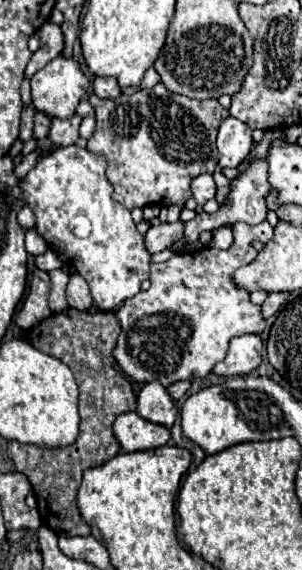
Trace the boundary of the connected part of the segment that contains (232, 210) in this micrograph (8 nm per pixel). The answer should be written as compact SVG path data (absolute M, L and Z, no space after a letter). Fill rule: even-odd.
M256 160L256 162L250 162L250 164L244 164L244 162L242 162L238 168L240 168L240 176L238 176L236 180L232 180L232 192L230 192L230 196L228 196L226 206L222 206L216 214L206 214L206 212L202 212L202 214L198 214L194 220L186 222L186 236L184 236L180 242L176 242L176 244L172 246L172 250L178 252L186 242L198 240L198 234L200 234L202 230L216 230L216 228L220 228L220 226L224 226L224 224L234 224L234 222L260 224L260 222L266 220L266 212L268 212L268 208L266 208L266 196L268 196L268 192L270 192L266 160Z

